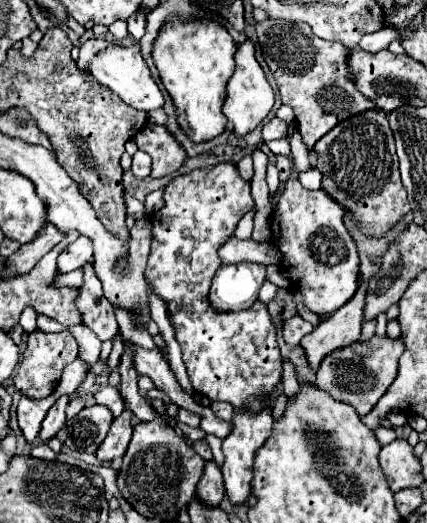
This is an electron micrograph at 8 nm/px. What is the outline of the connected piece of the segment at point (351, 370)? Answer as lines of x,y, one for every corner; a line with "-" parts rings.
373,336
369,342
355,342
349,348
343,348
341,352
333,352
333,356
327,356
321,362
321,368
317,372
317,388
327,392
339,402
345,402
357,410
359,416
365,416
373,410
377,400
385,394
385,390
391,386
391,382
397,376
397,362
403,354
401,340
391,340
387,336

